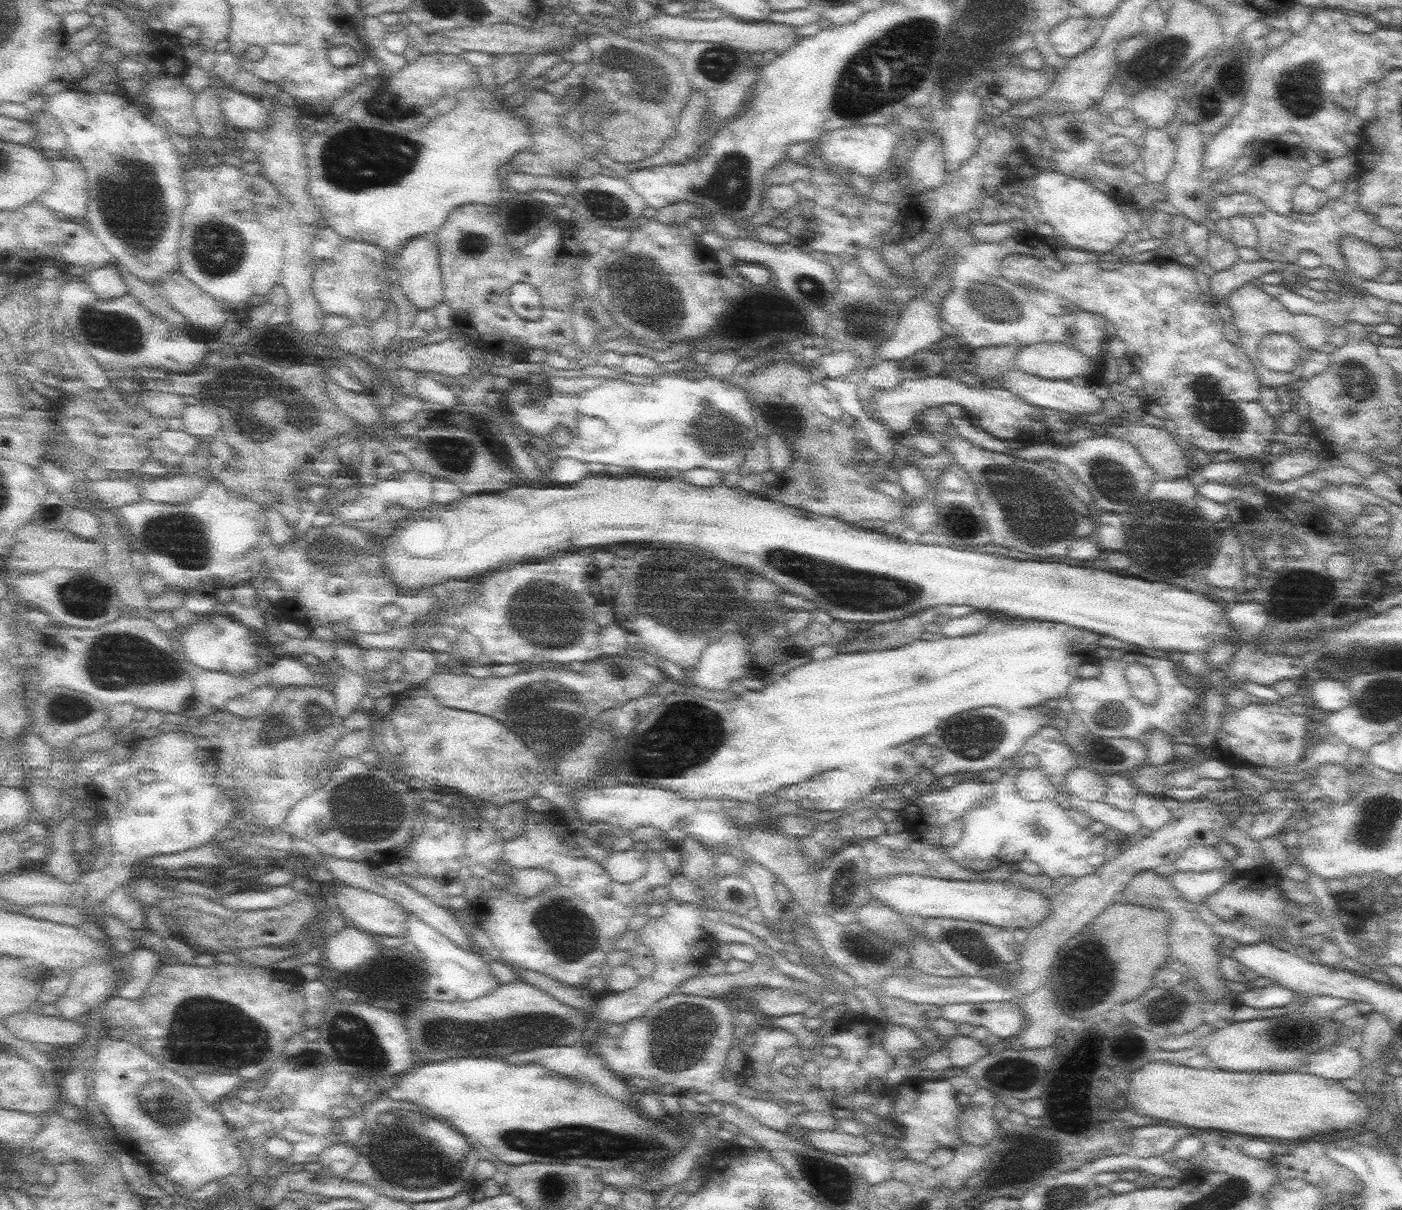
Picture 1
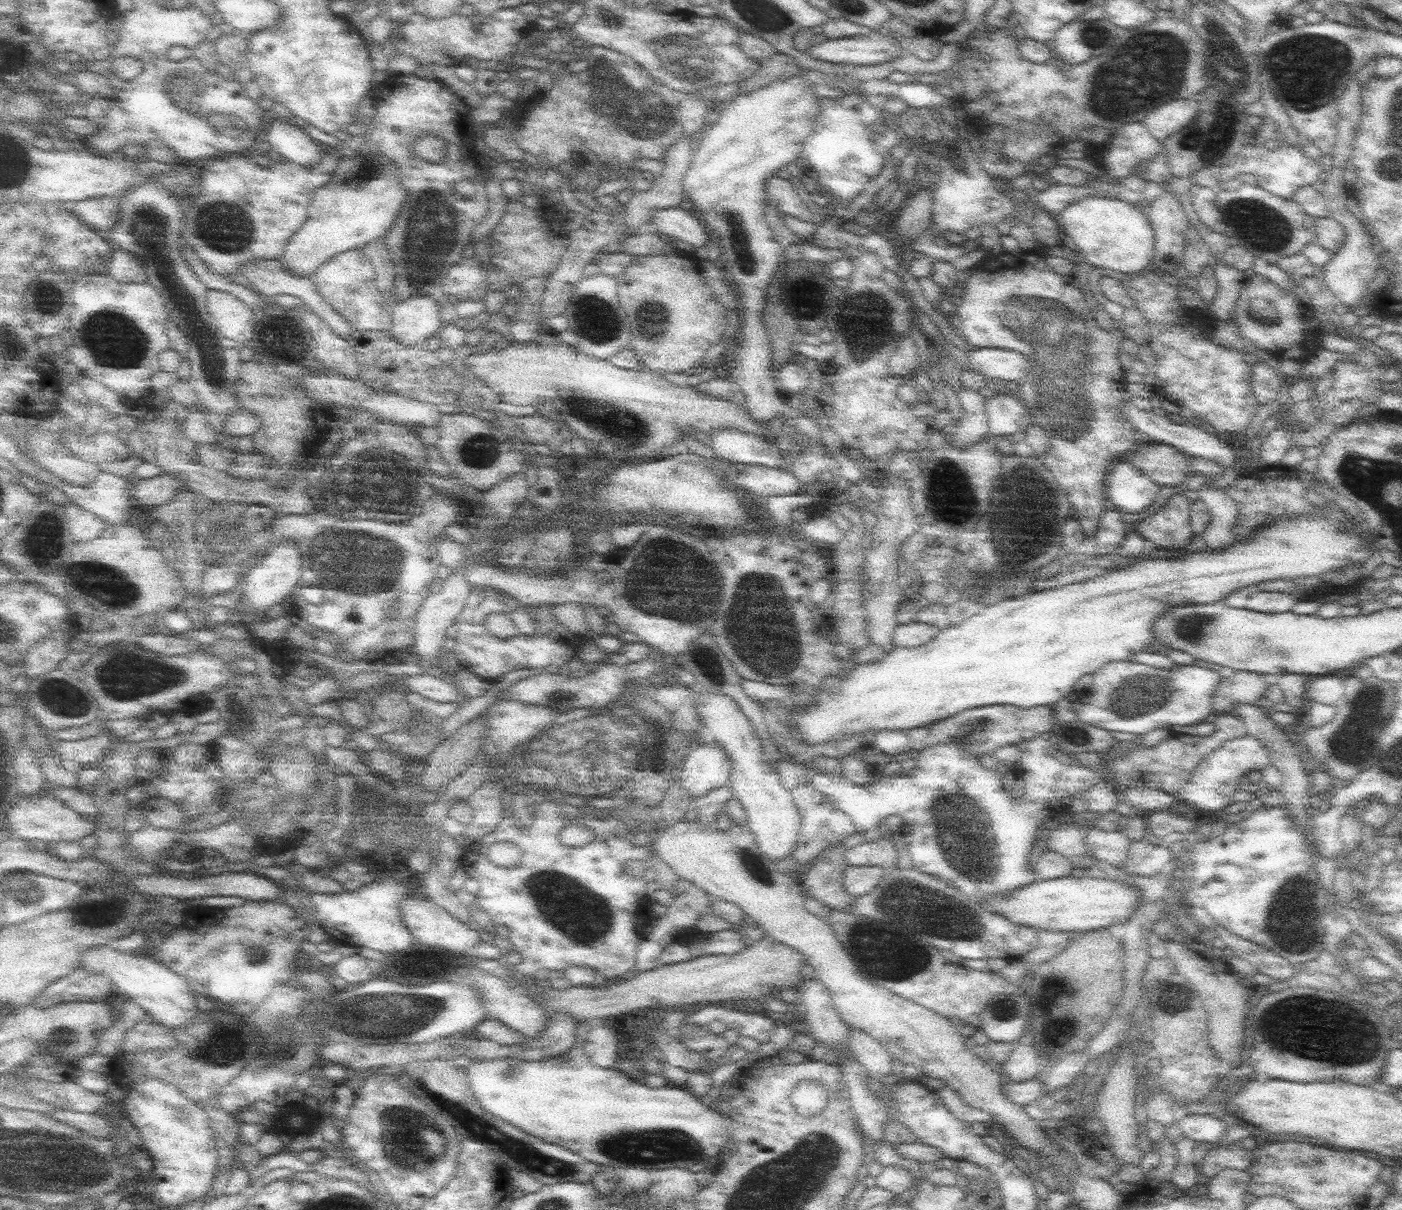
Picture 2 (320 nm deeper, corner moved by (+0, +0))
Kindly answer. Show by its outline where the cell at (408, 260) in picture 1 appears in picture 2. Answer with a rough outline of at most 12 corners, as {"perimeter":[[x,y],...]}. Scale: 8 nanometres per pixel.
{"perimeter":[[432,295],[393,307],[390,333],[404,346],[444,328]]}

